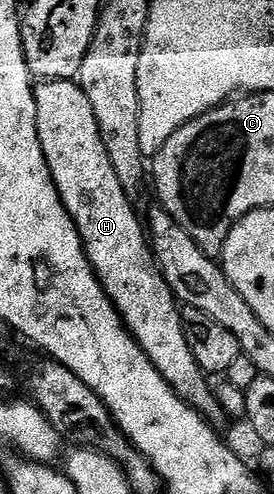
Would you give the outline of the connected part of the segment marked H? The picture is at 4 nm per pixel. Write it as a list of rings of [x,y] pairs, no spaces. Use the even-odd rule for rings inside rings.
[[[73,80],[38,81],[33,95],[37,105],[37,135],[39,144],[43,148],[43,156],[49,165],[61,203],[67,208],[71,220],[77,225],[87,260],[93,271],[97,273],[97,279],[105,289],[106,296],[112,300],[113,307],[121,313],[126,330],[143,348],[151,364],[155,364],[159,376],[163,376],[163,380],[167,380],[167,384],[171,384],[173,391],[191,408],[205,415],[210,422],[220,423],[219,420],[222,421],[223,415],[214,387],[212,385],[209,387],[210,379],[205,371],[199,368],[191,348],[187,348],[187,336],[183,336],[179,303],[173,296],[173,289],[167,284],[161,269],[156,264],[142,215],[140,218],[136,208],[133,207],[134,199],[125,191],[123,184],[119,184],[119,176],[115,176],[111,156],[107,156],[107,148],[103,148],[103,136],[95,120],[95,108],[91,108],[91,100],[87,100],[80,85]]]

